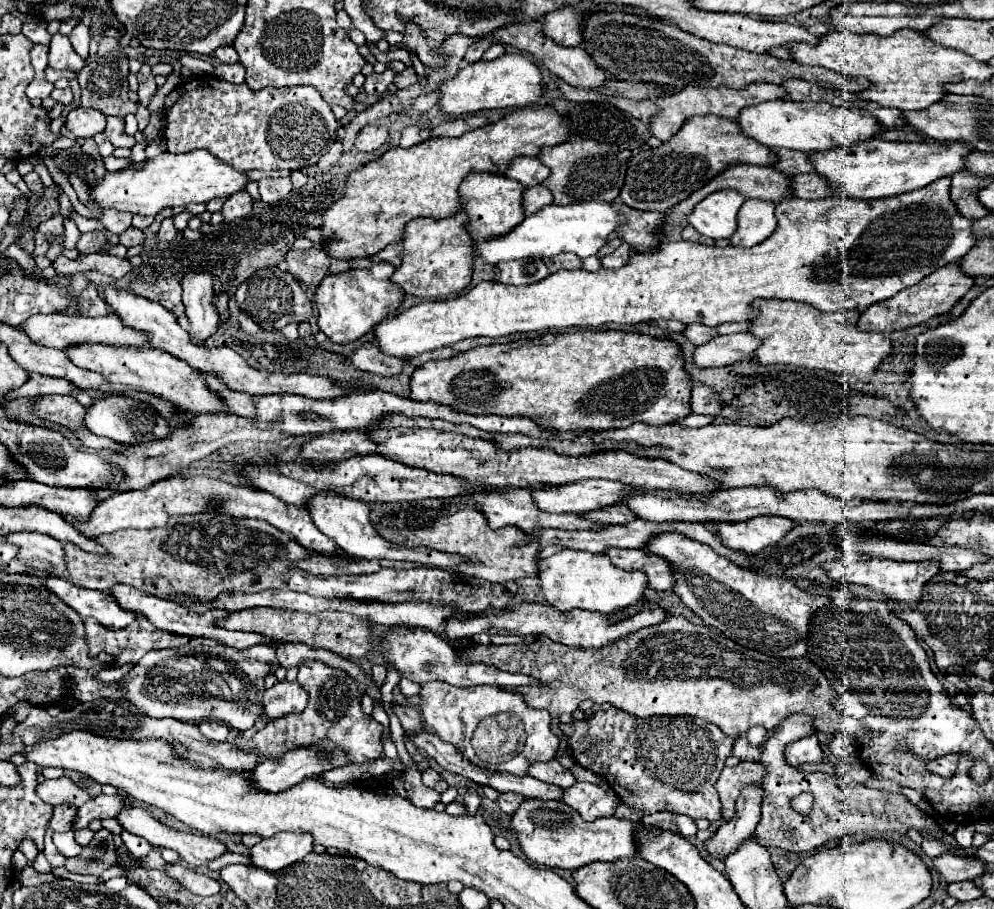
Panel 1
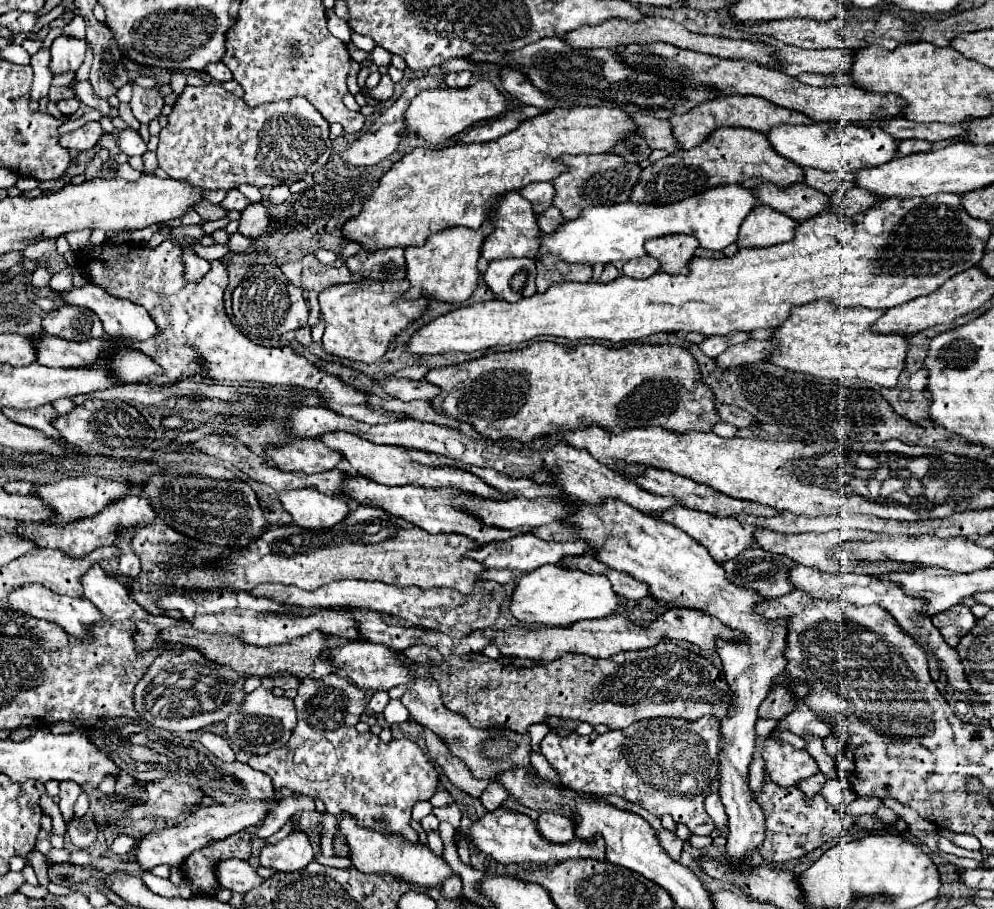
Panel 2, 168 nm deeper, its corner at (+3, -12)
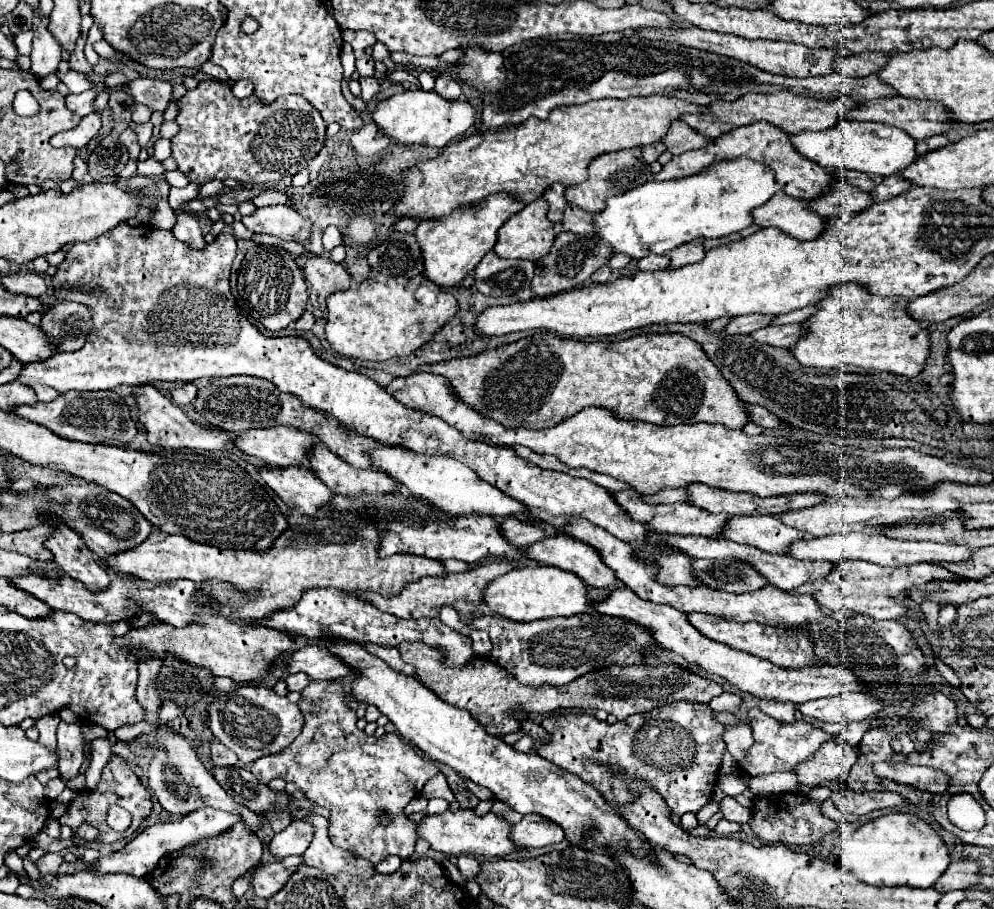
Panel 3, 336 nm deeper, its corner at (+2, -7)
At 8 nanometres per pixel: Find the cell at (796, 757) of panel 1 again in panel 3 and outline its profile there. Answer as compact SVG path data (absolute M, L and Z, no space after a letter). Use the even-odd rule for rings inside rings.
M749 708L747 710L751 728L753 728L753 746L749 748L741 770L749 776L757 776L757 774L771 774L771 772L787 772L793 766L797 766L799 762L807 760L825 740L831 738L831 734L825 734L821 728L805 722L805 720L797 720L797 722L781 722L775 720L771 716L767 716L765 712L761 712L759 708Z

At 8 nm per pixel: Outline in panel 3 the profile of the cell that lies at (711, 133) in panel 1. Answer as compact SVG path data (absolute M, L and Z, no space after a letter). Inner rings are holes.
M755 122L749 126L741 126L737 130L731 130L715 140L711 140L705 148L699 150L691 150L691 152L683 152L679 156L673 156L673 160L669 164L663 166L663 170L655 176L657 180L673 180L673 178L683 178L683 176L691 176L707 166L711 166L713 162L719 160L729 160L729 158L751 158L757 162L767 164L773 172L775 178L781 186L785 186L785 192L793 198L801 198L801 200L815 200L817 196L823 196L827 190L833 188L833 184L841 184L841 180L837 176L833 176L833 172L827 172L823 166L807 160L805 156L801 156L795 146L791 144L791 138L787 132L781 132L777 126L769 124L769 122Z

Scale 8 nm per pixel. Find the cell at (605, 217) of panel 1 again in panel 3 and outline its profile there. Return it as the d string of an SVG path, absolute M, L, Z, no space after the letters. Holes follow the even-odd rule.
M719 160L693 176L653 180L625 194L611 196L603 212L595 214L595 228L617 252L635 260L647 254L667 254L695 238L721 238L753 224L753 208L781 192L771 168L757 160Z

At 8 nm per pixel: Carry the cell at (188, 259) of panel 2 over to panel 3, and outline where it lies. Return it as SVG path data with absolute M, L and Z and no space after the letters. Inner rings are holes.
M179 212L179 214L177 214L177 222L175 222L175 226L173 226L173 234L175 234L179 240L191 244L193 248L203 248L203 244L205 244L197 220L195 220L191 214L187 214L187 212Z

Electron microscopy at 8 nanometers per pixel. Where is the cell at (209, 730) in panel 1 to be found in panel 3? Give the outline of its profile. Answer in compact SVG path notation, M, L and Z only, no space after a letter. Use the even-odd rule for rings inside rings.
M217 740L211 742L211 762L219 768L225 768L225 766L237 766L237 756L225 748L223 744L219 744Z

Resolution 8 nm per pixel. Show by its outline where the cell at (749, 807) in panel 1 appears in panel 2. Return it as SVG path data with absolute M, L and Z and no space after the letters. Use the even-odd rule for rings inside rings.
M756 757L750 763L748 785L750 785L752 793L762 793L762 789L764 789L764 759L762 757Z

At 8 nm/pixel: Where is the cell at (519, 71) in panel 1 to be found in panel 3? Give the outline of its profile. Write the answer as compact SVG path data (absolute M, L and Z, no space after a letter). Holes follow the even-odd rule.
M405 90L401 94L393 94L387 100L381 100L371 114L373 122L379 126L379 130L393 142L411 146L411 144L425 144L425 146L437 146L443 148L453 140L455 136L463 134L467 128L475 122L475 110L465 100L443 100L435 92L423 92L423 90Z

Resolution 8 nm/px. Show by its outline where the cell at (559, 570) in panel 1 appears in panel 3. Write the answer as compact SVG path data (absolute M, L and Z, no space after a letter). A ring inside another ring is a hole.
M555 566L511 570L507 572L507 576L499 576L483 590L483 604L487 604L495 614L509 618L509 620L517 620L517 622L581 614L589 608L589 602L591 600L587 598L583 580Z

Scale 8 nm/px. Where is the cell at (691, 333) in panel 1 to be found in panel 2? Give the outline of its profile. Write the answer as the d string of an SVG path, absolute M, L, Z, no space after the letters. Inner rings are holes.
M730 333L730 337L708 337L704 339L698 347L706 357L718 357L718 353L722 353L724 349L728 349L734 343L742 343L750 339L748 333Z

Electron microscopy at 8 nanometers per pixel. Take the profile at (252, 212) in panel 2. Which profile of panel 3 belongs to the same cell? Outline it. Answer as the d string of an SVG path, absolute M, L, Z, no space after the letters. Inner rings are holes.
M289 206L257 208L253 216L243 216L243 224L251 232L271 234L287 242L305 242L311 238L311 220L299 216Z

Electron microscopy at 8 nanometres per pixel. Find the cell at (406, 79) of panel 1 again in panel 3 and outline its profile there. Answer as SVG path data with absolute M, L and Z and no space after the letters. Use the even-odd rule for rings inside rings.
M359 78L359 84L361 84L361 98L365 102L371 102L373 96L381 90L377 78Z

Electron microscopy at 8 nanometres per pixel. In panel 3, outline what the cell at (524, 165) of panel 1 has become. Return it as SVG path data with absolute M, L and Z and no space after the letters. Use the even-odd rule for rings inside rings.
M553 184L545 194L543 198L549 202L549 220L553 224L559 224L561 218L563 218L563 210L567 206L567 200L565 200L565 186L563 184Z

